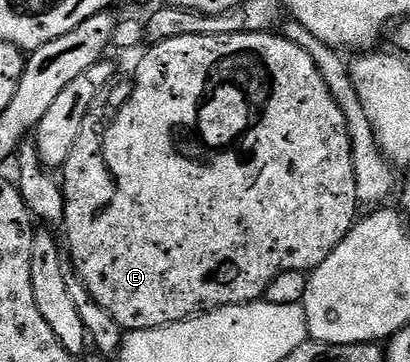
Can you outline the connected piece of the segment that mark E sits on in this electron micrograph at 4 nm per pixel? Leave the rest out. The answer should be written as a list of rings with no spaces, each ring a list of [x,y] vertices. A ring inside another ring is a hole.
[[[243,31],[235,35],[173,37],[173,41],[161,41],[146,49],[148,51],[135,71],[135,88],[116,113],[115,120],[100,135],[92,129],[84,130],[61,168],[65,201],[61,230],[67,234],[65,251],[70,266],[73,271],[75,266],[74,274],[85,285],[93,301],[97,301],[124,332],[167,327],[217,307],[262,300],[275,279],[290,271],[310,273],[319,267],[321,261],[345,241],[361,211],[345,113],[341,113],[341,105],[333,101],[325,77],[321,77],[317,65],[313,65],[313,57],[309,57],[301,45],[293,45],[293,41],[281,33]]]

